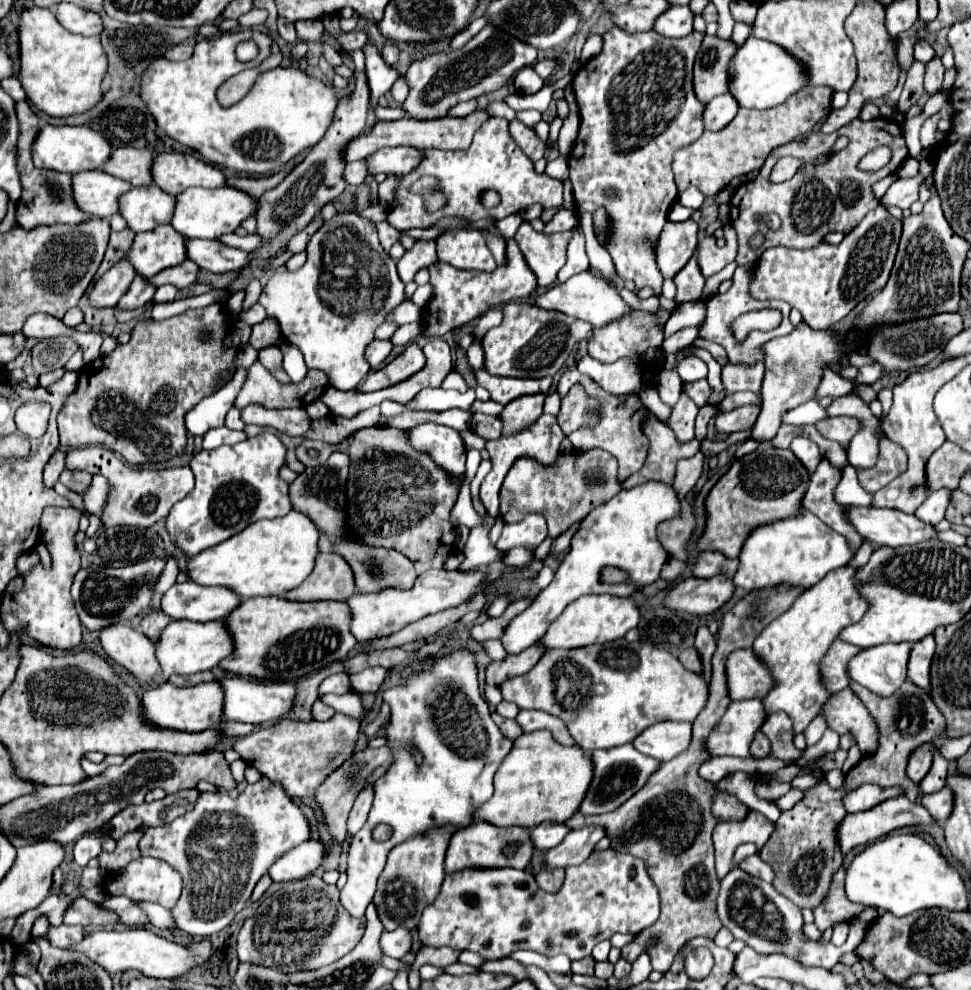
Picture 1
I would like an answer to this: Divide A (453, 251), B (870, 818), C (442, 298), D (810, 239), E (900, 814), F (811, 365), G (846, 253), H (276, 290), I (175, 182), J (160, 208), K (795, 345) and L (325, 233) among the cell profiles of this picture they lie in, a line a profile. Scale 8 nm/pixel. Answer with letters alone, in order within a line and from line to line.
A
B E
C
D
F K
G
H L
I
J

